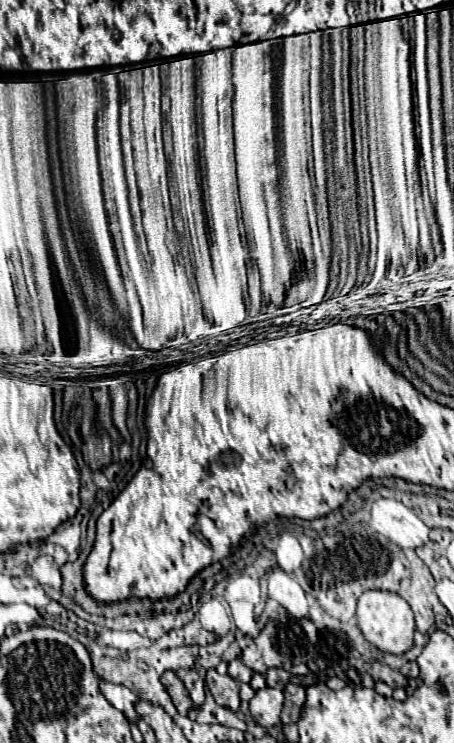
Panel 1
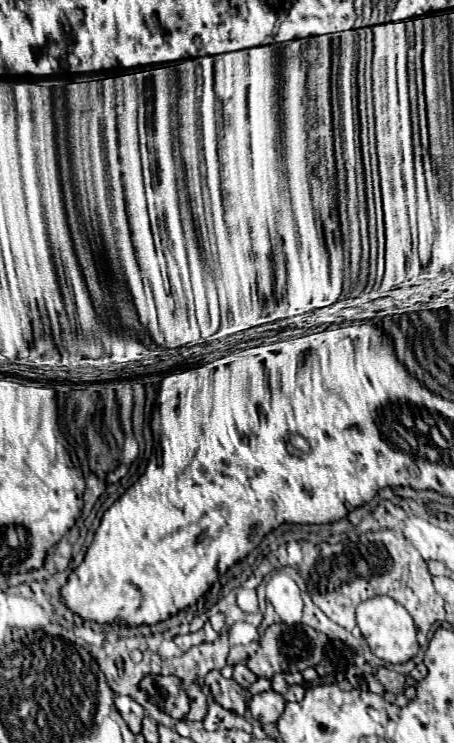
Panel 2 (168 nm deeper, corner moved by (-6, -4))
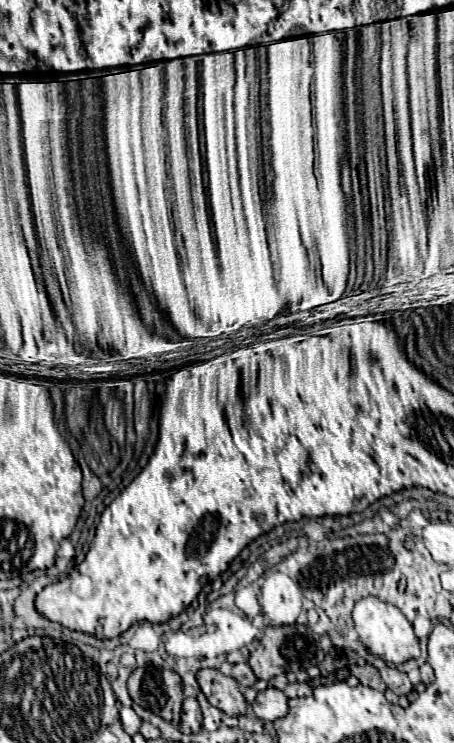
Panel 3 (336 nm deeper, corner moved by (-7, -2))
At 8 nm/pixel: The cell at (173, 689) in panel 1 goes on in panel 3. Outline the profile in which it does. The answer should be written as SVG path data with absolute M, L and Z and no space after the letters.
M144 666L136 668L128 678L130 698L142 708L152 710L168 722L180 722L182 712L182 680L170 668Z

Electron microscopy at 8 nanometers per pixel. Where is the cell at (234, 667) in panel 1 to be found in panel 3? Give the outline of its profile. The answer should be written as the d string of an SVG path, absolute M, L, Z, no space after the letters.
M246 662L234 664L234 668L232 668L232 678L238 680L242 686L252 686L252 684L256 682L256 676L254 676L252 668L250 668Z

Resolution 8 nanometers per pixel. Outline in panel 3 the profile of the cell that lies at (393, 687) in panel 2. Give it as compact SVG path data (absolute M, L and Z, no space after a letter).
M384 664L384 668L380 670L380 676L382 676L382 680L388 684L388 688L390 688L394 694L398 694L398 696L408 694L408 692L412 690L412 682L408 680L408 676L406 676L404 672L396 670L394 666Z

